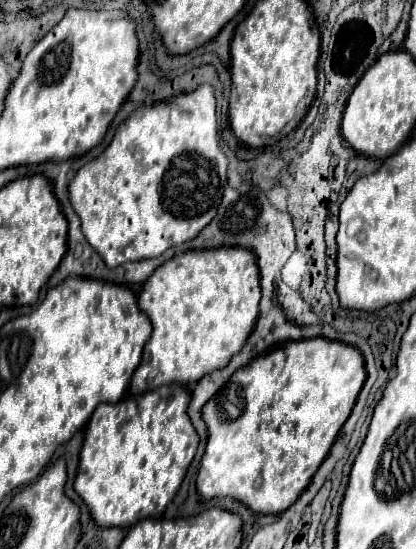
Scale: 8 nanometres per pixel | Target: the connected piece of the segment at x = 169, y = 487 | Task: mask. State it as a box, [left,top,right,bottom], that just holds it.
[73,385,199,529]

